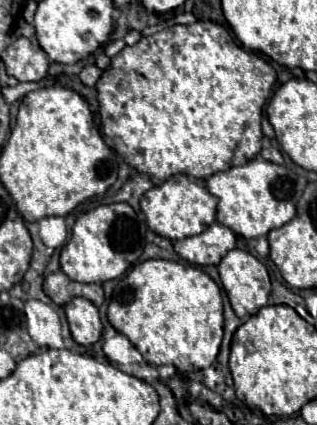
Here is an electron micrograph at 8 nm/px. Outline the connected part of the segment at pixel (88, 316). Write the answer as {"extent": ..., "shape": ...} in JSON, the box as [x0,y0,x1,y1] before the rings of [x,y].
{"extent":[66,298,104,346],"shape":[[[74,298],[66,306],[66,318],[72,338],[82,346],[92,346],[102,338],[104,326],[100,322],[98,308],[86,298]]]}

